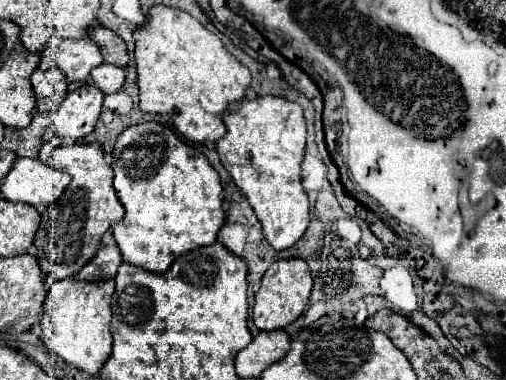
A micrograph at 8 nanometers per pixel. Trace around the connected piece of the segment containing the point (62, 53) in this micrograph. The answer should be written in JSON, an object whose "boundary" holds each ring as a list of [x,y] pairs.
{"boundary":[[[62,39],[58,45],[56,63],[68,81],[82,81],[102,63],[102,53],[90,39]]]}

